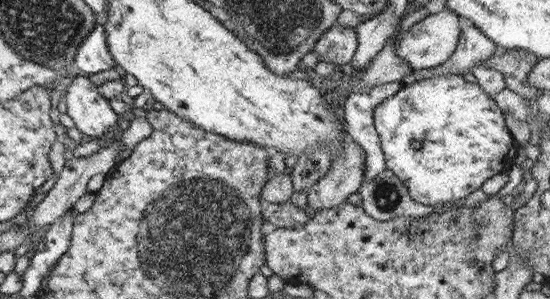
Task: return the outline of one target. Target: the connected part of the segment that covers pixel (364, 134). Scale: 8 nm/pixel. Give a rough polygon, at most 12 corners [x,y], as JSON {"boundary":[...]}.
{"boundary":[[401,83],[353,87],[341,105],[349,134],[365,150],[363,185],[386,169],[375,129],[377,105]]}

